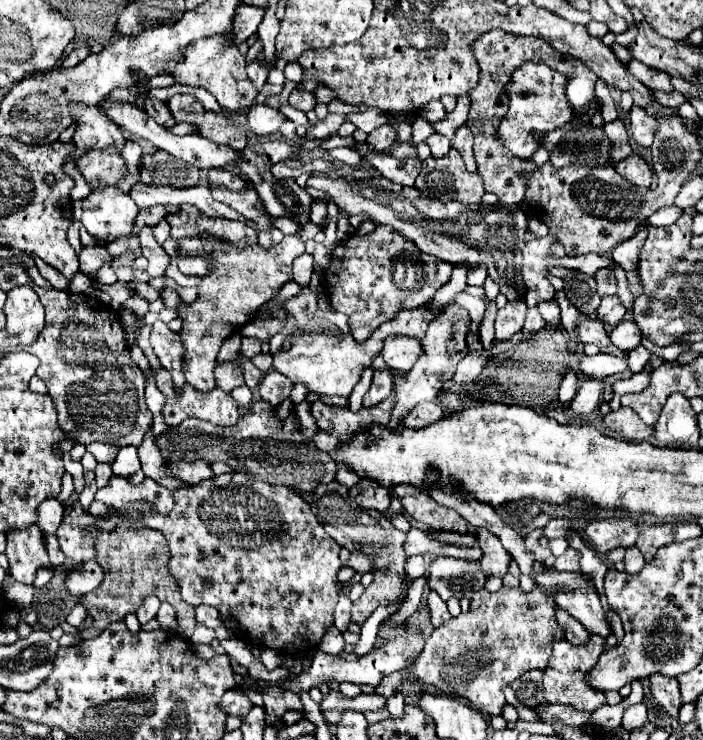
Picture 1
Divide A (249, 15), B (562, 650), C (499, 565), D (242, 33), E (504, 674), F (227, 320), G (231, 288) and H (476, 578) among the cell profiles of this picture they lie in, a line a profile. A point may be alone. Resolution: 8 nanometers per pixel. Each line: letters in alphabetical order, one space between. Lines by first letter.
A D
B
C
E
F G
H

